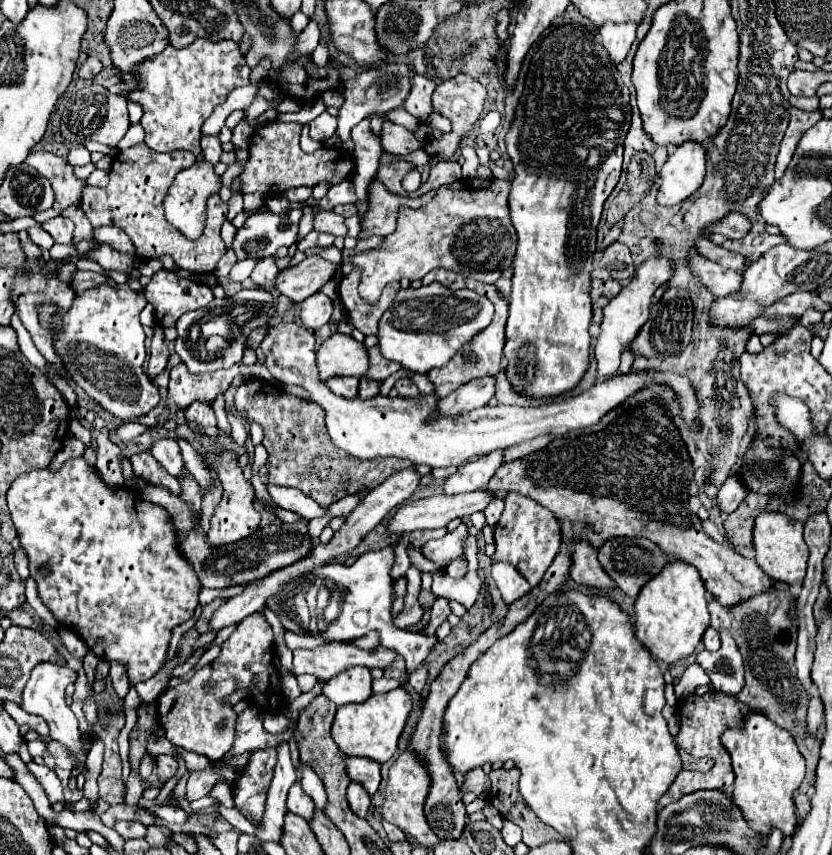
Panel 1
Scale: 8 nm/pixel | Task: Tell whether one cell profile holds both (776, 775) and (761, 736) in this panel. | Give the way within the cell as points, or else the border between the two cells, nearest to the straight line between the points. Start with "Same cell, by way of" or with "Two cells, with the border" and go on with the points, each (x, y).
Same cell, by way of (769, 756)

